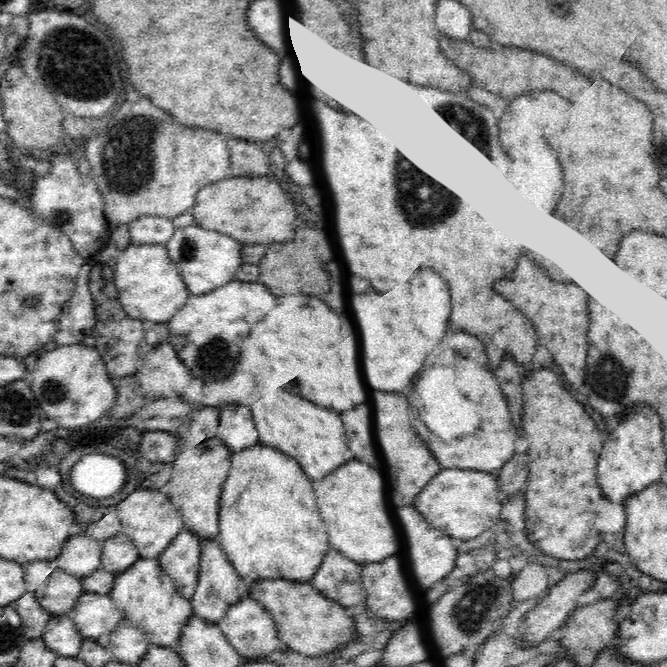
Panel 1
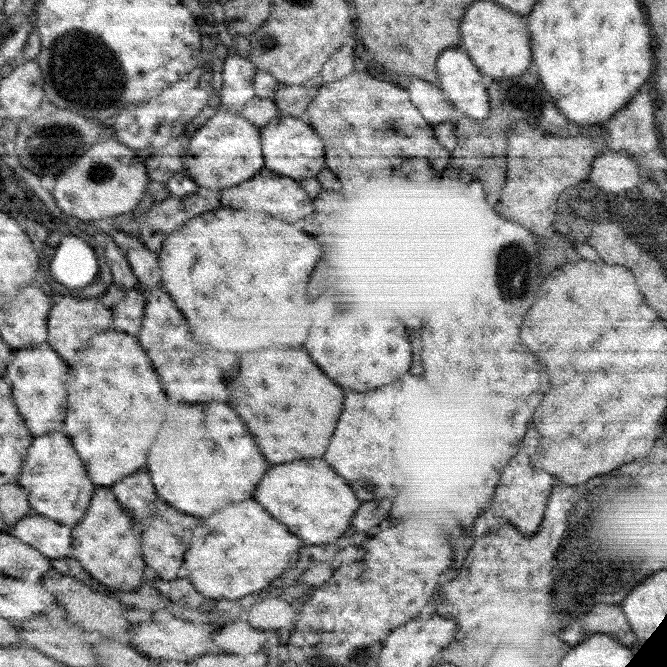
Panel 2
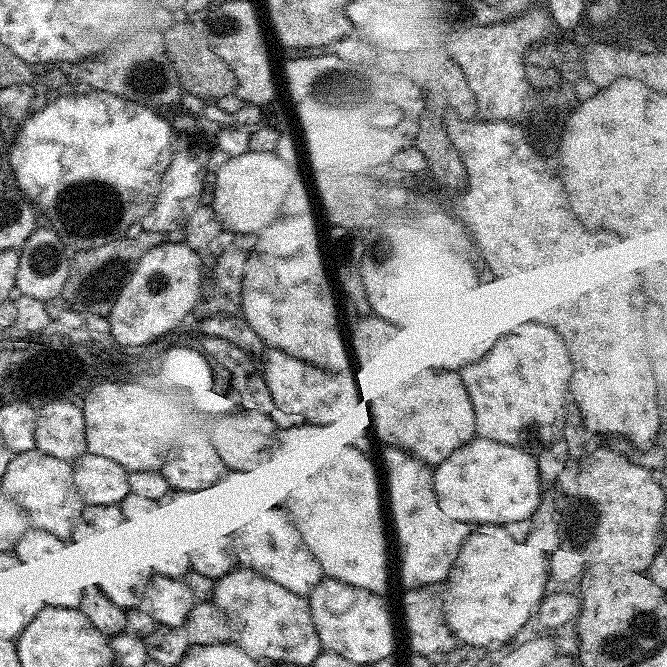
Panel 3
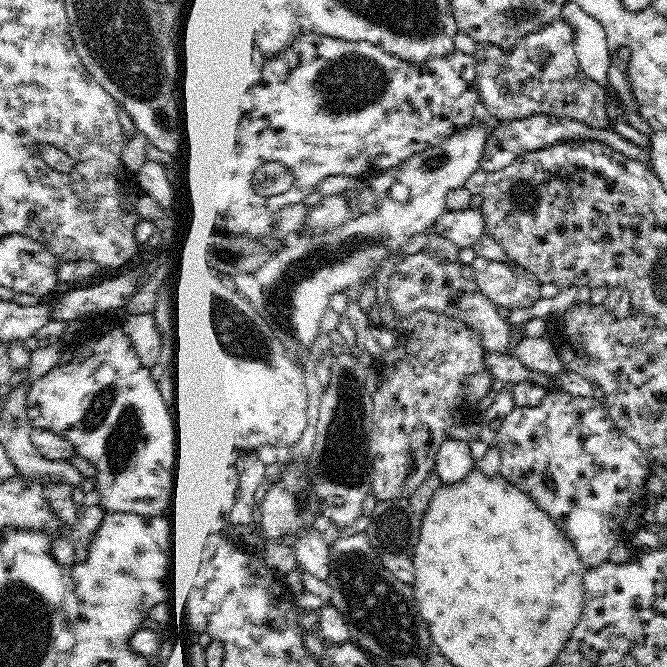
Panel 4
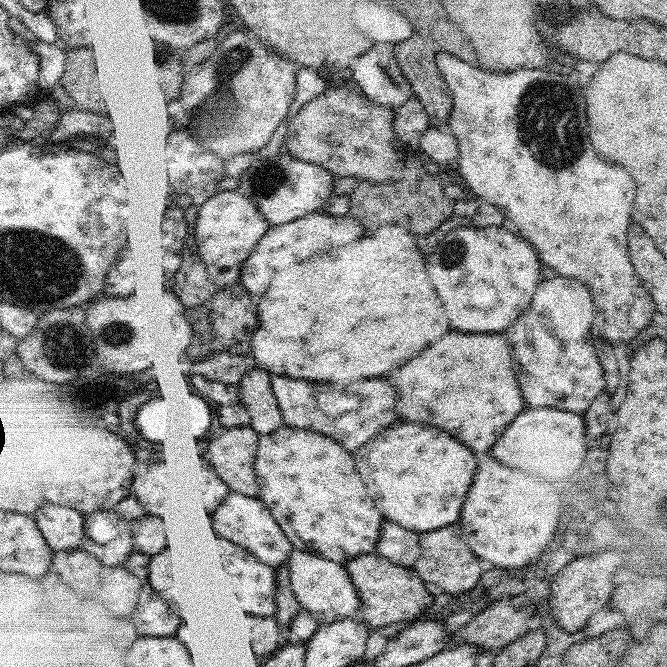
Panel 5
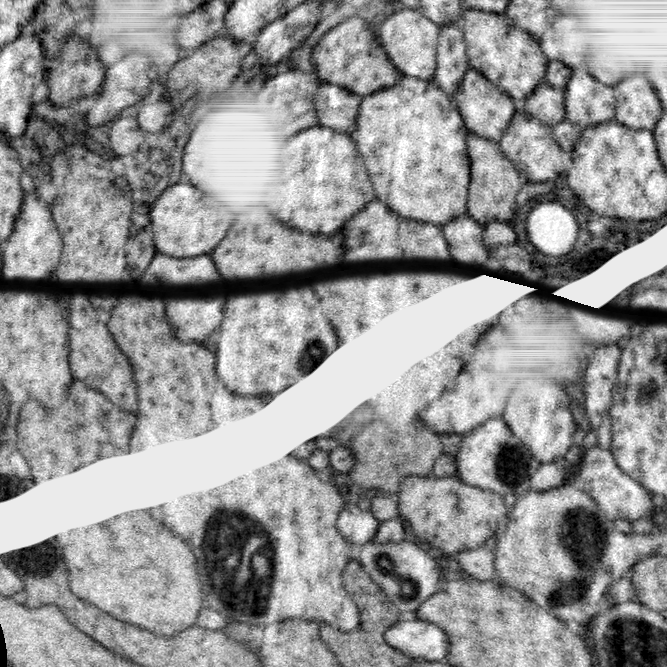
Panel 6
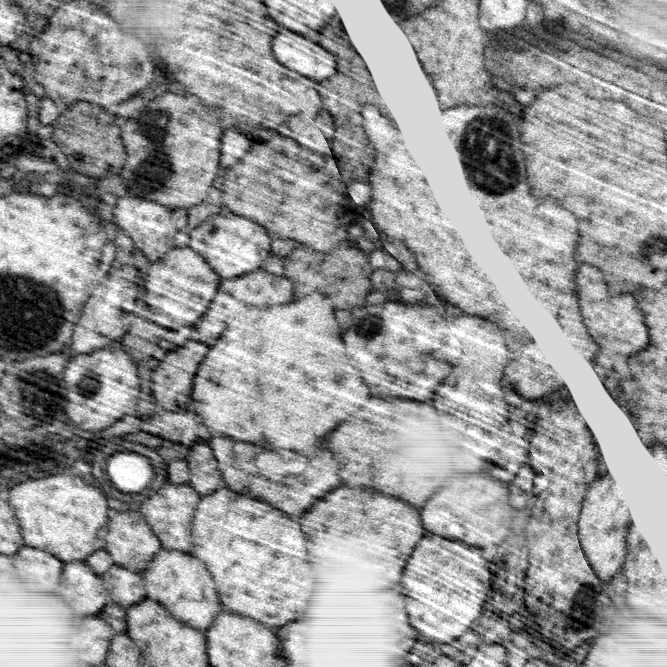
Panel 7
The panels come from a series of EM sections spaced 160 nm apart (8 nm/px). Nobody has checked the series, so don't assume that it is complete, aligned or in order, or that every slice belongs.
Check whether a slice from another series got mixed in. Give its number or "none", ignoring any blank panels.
4

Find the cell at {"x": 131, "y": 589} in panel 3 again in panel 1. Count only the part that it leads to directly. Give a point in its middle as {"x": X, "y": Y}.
{"x": 58, "y": 593}

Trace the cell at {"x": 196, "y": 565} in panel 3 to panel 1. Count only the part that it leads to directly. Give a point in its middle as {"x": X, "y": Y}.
{"x": 118, "y": 556}

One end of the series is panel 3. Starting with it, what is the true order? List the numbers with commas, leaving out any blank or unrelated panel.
3, 2, 7, 5, 6, 1

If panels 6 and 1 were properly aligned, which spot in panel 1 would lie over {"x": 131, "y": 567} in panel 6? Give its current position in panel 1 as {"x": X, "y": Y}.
{"x": 595, "y": 139}

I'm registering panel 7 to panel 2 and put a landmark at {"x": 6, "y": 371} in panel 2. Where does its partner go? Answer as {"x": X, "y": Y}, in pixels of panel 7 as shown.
{"x": 149, "y": 594}

